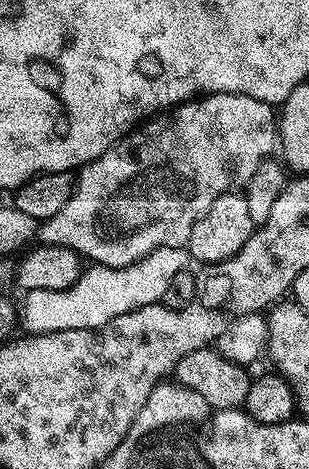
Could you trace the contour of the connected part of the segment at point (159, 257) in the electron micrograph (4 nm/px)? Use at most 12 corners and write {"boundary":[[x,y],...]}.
{"boundary":[[159,247],[90,264],[66,289],[28,290],[30,334],[103,329],[158,304],[190,261]]}

